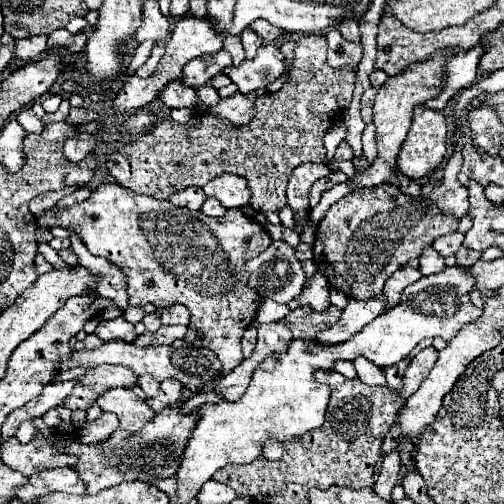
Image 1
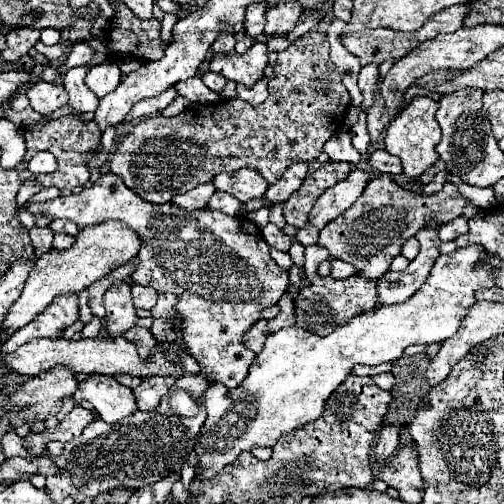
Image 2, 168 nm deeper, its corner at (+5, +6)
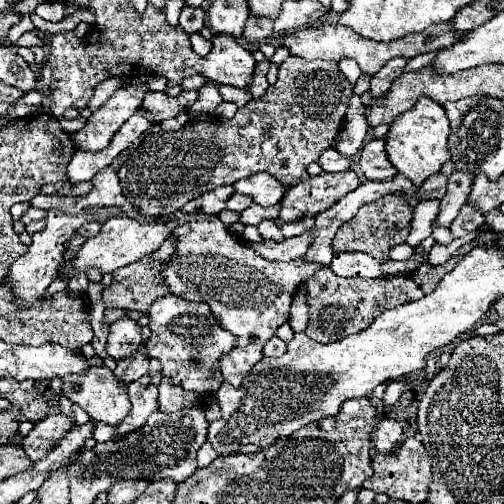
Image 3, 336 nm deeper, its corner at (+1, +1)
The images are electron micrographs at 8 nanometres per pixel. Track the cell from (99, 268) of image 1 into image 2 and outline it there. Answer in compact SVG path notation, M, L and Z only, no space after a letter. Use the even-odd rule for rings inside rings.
M126 282L114 284L106 292L104 306L106 306L106 330L110 338L122 336L126 330L138 324L138 314L132 304L130 288Z

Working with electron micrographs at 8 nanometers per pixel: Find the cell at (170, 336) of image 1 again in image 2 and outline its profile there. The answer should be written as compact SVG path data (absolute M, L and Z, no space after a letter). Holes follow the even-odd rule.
M134 326L130 328L126 334L124 334L126 340L132 340L136 346L138 346L138 354L140 356L146 356L154 346L156 346L156 340L154 336L150 334L148 328L140 328L140 326Z

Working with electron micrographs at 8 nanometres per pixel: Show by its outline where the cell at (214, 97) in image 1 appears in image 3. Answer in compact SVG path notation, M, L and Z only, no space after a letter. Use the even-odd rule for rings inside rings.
M192 75L192 77L188 77L188 79L184 79L184 81L180 83L180 87L182 87L184 91L200 91L204 85L206 85L204 75Z

